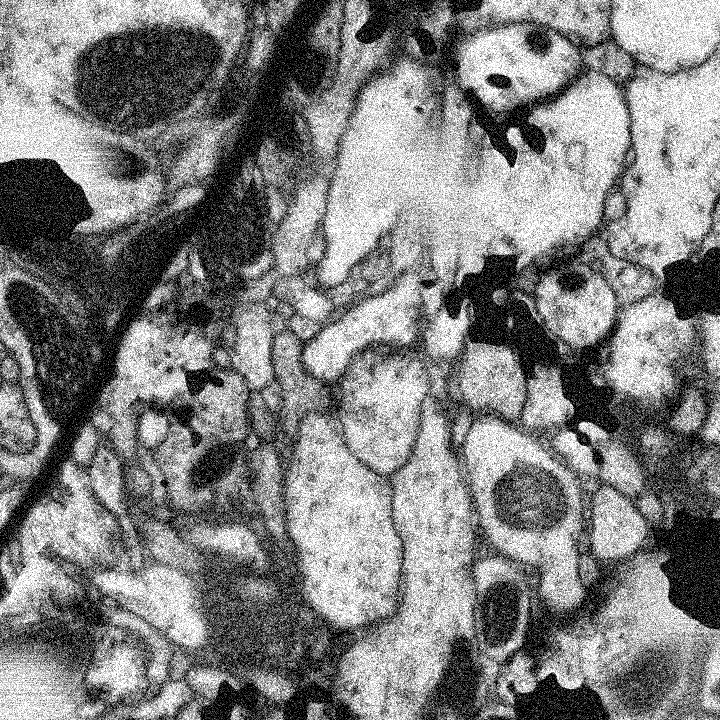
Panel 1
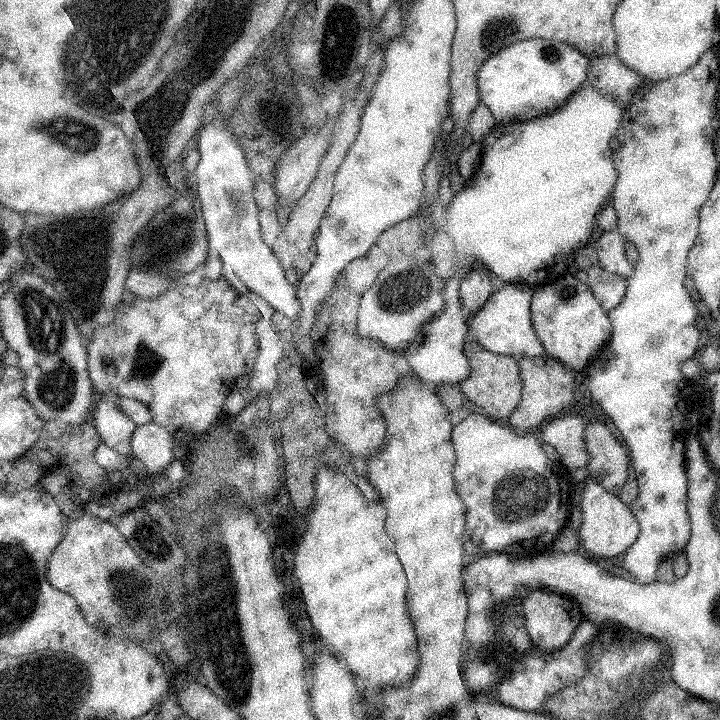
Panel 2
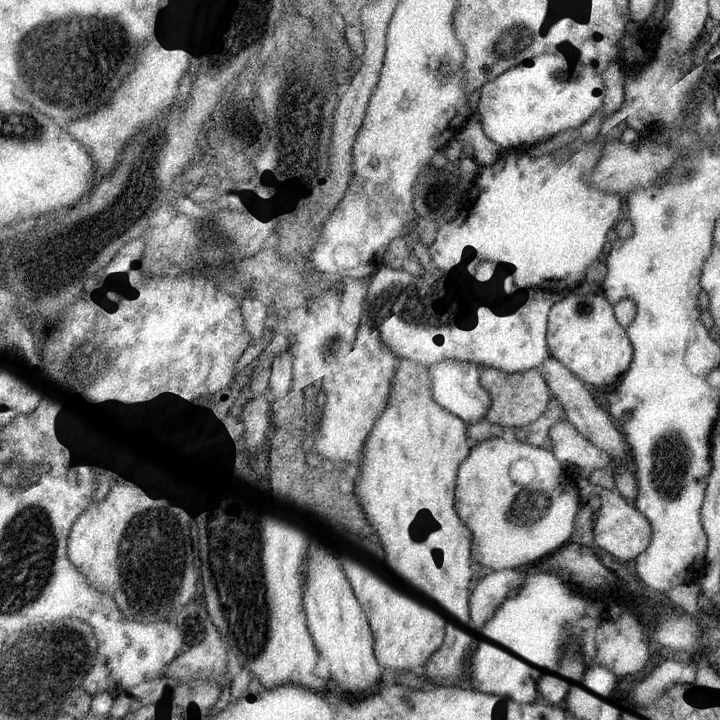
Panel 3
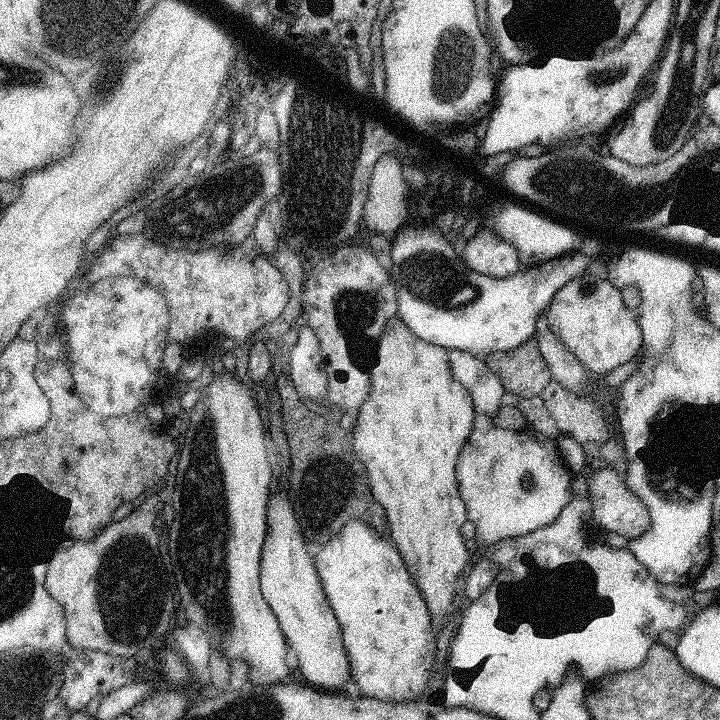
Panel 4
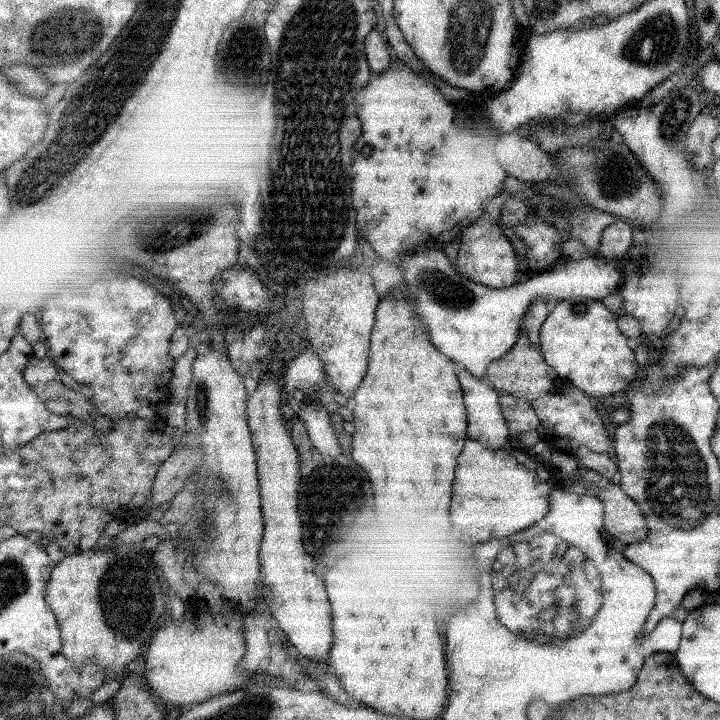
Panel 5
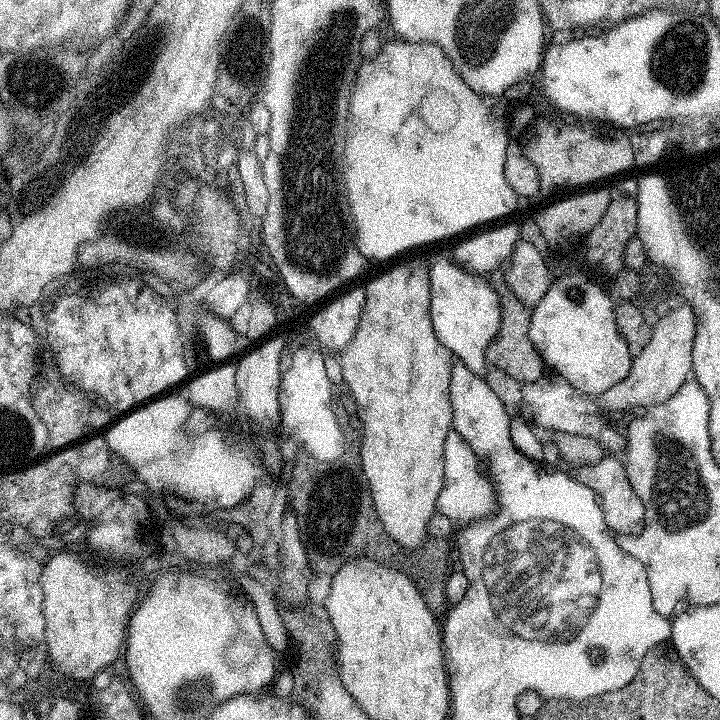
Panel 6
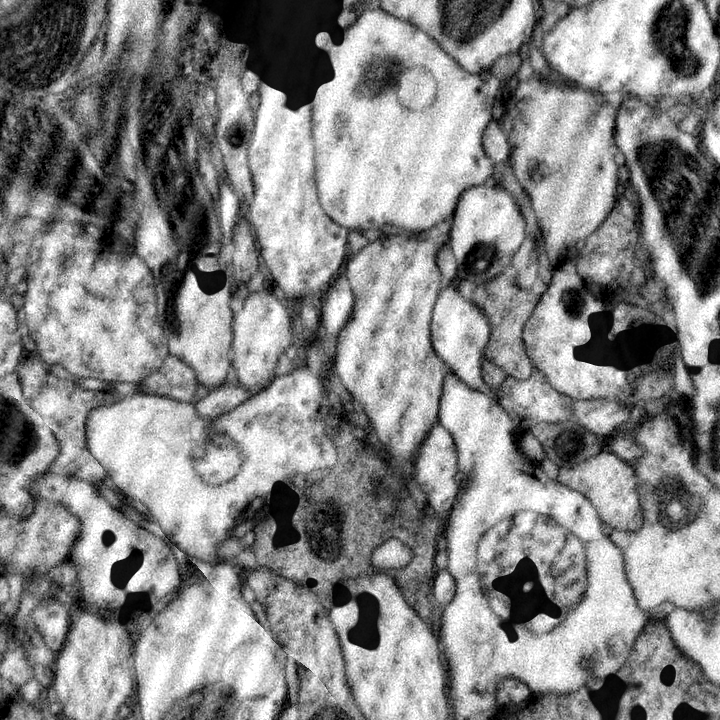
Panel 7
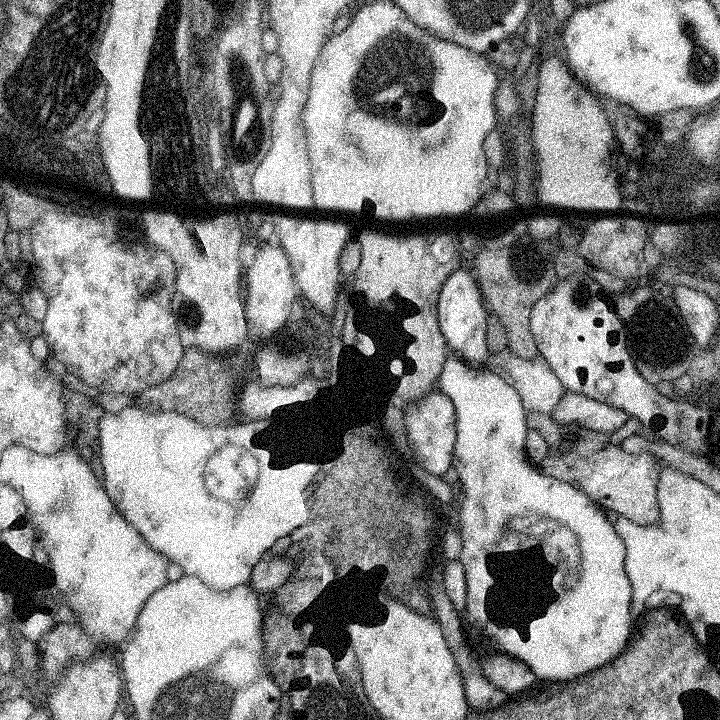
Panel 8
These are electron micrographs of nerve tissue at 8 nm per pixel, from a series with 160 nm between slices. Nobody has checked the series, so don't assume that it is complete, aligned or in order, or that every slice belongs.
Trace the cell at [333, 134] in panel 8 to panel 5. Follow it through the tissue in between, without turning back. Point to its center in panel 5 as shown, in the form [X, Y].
[424, 164]

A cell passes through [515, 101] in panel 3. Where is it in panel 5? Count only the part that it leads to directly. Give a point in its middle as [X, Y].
[595, 71]

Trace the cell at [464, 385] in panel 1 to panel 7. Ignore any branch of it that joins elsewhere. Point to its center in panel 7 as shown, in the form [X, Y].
[508, 308]

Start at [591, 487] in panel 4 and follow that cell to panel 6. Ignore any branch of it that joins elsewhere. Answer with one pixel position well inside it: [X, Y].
[623, 511]

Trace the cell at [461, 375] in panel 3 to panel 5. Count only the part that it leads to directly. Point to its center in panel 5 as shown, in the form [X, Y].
[486, 425]

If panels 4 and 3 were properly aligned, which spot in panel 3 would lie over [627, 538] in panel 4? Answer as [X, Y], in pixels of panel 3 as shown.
[629, 550]

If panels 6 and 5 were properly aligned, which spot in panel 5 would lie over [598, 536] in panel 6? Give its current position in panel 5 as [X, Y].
[601, 543]

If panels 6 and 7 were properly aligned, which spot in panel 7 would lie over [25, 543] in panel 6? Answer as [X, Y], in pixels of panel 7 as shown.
[44, 571]

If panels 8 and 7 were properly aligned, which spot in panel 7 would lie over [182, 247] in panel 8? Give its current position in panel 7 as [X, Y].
[164, 240]

